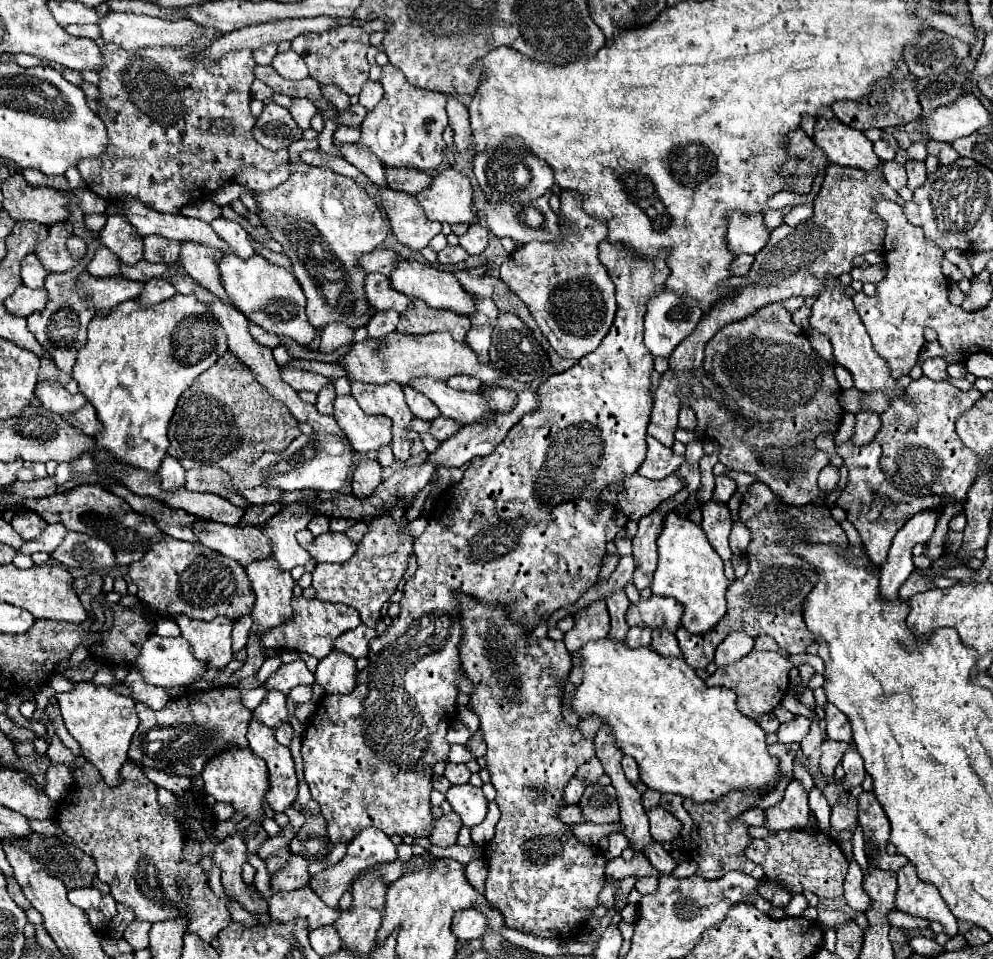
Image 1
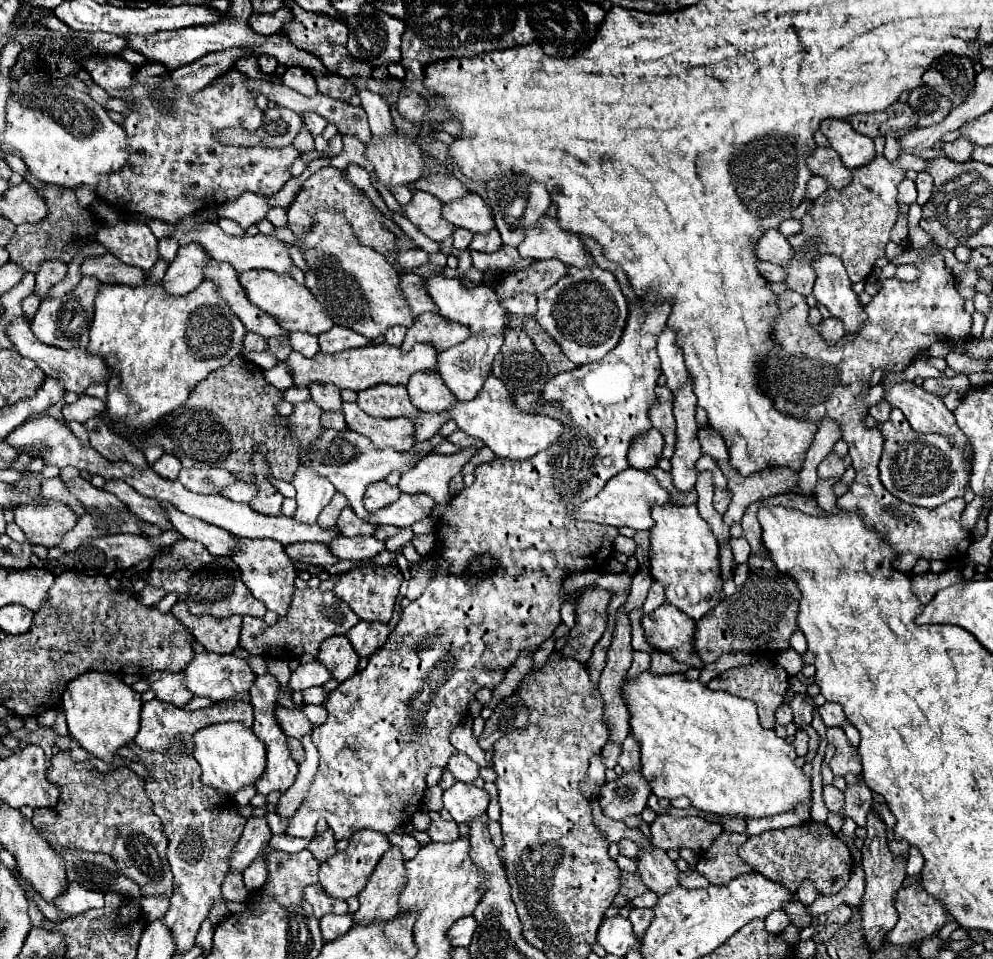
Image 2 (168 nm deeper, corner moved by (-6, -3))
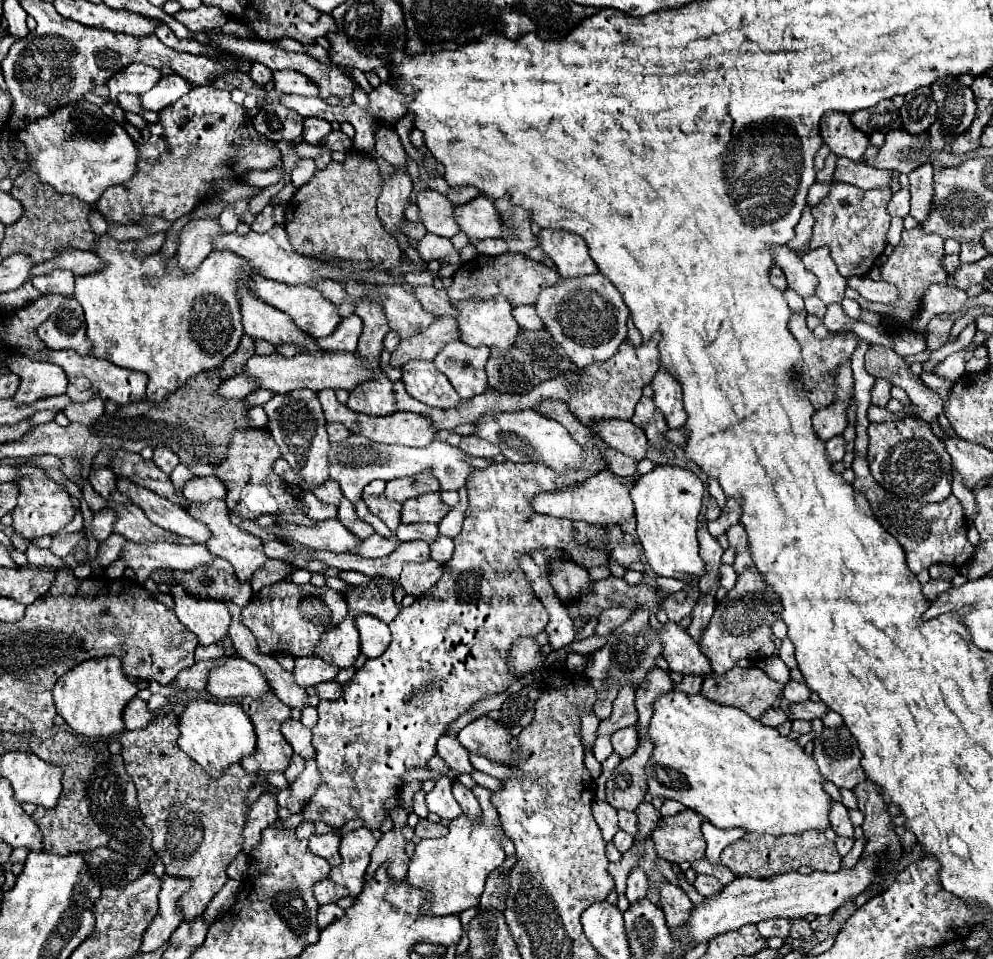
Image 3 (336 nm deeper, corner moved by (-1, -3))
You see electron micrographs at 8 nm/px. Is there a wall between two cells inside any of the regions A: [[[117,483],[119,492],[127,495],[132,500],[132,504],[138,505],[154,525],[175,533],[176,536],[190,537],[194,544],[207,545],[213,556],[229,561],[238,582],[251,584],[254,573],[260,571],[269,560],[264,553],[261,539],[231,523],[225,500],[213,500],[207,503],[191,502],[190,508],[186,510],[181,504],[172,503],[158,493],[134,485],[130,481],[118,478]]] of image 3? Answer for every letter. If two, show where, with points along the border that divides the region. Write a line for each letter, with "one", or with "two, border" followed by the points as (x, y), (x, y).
A: two, border (188, 510), (208, 530), (210, 536), (206, 542), (207, 544)

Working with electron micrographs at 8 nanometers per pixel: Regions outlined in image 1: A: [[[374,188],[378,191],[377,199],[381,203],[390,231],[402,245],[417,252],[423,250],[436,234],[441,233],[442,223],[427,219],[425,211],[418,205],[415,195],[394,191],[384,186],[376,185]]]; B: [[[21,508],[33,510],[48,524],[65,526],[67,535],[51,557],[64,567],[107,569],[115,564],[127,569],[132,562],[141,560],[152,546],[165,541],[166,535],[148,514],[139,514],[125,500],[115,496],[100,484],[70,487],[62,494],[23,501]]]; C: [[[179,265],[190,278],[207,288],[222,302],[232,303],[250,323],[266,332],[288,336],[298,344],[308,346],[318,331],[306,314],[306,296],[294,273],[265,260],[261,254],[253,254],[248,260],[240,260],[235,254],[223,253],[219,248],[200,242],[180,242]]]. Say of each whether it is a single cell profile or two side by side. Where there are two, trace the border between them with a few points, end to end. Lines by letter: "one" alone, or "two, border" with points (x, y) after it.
A: one
B: two, border (68, 531), (78, 531), (100, 537), (111, 548), (116, 563)
C: two, border (224, 253), (216, 265), (219, 281), (230, 302)

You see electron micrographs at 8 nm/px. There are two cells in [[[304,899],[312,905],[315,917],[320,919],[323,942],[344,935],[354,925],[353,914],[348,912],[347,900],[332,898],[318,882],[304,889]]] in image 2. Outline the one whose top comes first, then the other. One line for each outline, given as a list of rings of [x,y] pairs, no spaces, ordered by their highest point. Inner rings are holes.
[[[318,882],[316,885],[307,886],[304,889],[304,899],[312,905],[315,917],[322,919],[327,913],[342,914],[348,912],[346,899],[332,898],[322,889]]]
[[[351,912],[335,914],[327,913],[320,919],[320,929],[323,942],[331,941],[339,935],[344,935],[354,925],[354,918]]]

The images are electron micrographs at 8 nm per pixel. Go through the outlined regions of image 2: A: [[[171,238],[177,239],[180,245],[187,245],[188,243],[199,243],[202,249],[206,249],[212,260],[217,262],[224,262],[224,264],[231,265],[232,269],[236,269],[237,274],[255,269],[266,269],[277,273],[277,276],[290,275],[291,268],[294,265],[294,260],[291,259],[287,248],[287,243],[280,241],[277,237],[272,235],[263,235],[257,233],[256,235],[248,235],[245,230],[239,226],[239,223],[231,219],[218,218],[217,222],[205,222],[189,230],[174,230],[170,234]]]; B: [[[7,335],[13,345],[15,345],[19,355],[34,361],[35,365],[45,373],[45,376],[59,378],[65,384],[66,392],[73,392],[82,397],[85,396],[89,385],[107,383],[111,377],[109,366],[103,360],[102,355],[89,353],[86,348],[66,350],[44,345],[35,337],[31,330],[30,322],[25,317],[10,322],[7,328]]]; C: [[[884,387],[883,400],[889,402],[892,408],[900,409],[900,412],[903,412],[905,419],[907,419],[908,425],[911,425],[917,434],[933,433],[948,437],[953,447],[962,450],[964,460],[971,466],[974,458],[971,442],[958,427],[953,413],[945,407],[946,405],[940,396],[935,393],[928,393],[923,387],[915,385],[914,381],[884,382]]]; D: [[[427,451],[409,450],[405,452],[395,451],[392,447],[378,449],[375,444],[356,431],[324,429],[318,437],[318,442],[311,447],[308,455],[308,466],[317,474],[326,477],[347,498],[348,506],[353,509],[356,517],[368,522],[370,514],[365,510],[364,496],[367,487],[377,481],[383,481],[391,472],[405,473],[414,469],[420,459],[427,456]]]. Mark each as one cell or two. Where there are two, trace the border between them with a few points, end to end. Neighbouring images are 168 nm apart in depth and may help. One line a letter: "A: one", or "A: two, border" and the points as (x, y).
A: two, border (216, 222), (228, 234), (239, 235), (244, 232)
B: one
C: one
D: one

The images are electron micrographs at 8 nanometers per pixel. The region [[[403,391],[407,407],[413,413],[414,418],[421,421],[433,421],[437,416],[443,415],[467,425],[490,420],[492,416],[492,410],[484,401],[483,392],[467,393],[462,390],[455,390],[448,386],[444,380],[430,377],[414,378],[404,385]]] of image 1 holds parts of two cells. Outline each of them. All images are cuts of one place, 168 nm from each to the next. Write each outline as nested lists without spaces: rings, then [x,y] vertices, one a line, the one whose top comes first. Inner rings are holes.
[[[430,377],[414,378],[406,385],[429,398],[437,406],[440,415],[464,425],[490,420],[492,416],[492,410],[484,401],[483,392],[455,390],[446,381]]]
[[[404,385],[403,391],[407,407],[413,413],[414,418],[421,421],[433,421],[437,416],[440,416],[437,406],[429,398],[417,392],[417,390],[413,391],[407,385]]]

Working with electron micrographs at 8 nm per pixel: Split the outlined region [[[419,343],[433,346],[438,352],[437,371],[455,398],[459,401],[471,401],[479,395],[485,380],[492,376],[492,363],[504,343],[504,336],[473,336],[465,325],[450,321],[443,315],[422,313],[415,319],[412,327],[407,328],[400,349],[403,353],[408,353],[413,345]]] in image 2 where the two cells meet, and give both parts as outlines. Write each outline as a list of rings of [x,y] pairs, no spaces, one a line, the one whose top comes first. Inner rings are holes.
[[[422,313],[415,319],[412,327],[407,328],[400,349],[403,353],[408,353],[413,345],[423,343],[441,352],[470,336],[471,333],[465,325],[450,321],[443,315]]]
[[[480,335],[467,337],[465,341],[459,342],[444,351],[438,352],[436,364],[438,373],[442,376],[447,388],[452,391],[459,401],[471,401],[479,395],[485,380],[492,376],[492,363],[504,343],[504,336]]]

